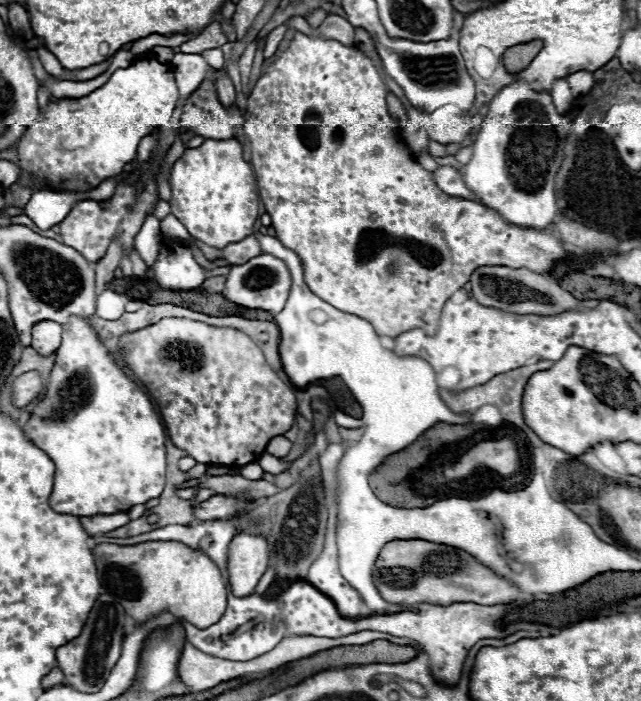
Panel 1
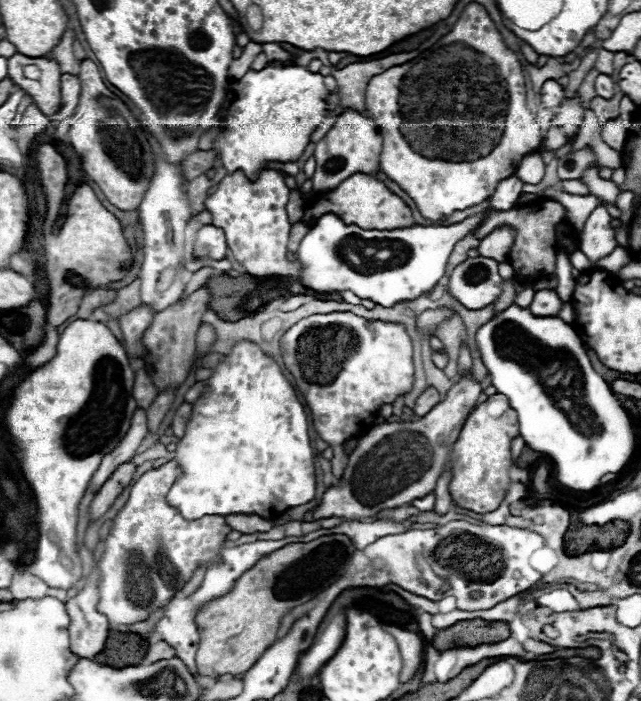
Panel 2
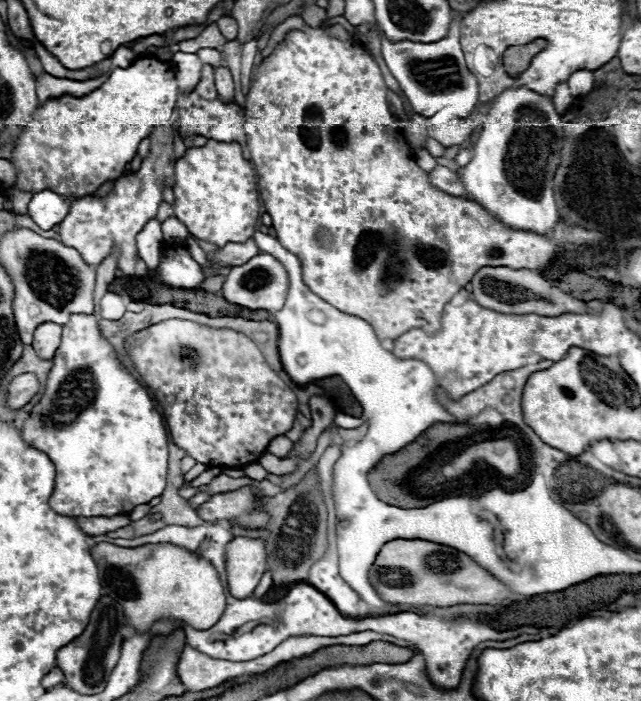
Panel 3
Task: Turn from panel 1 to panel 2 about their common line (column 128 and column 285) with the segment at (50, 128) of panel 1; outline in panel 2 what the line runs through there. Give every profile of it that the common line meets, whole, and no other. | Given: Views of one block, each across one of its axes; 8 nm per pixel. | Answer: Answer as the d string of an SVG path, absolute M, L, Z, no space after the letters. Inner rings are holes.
M266 66L260 72L248 70L240 80L228 84L226 102L220 110L220 118L226 122L222 128L214 148L220 154L222 166L228 172L242 170L248 178L256 178L256 174L264 168L266 162L294 162L302 156L304 148L310 142L312 132L324 122L326 116L326 100L330 92L324 86L324 76L314 74L302 66Z

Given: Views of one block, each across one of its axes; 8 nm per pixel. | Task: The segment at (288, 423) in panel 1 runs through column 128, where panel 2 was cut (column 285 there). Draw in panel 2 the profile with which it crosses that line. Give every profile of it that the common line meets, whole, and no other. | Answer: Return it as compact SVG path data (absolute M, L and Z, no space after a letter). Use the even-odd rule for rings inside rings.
M352 312L312 314L282 336L280 352L310 408L312 426L332 448L352 436L364 436L374 426L380 406L408 394L414 382L412 340L398 322L366 320Z

